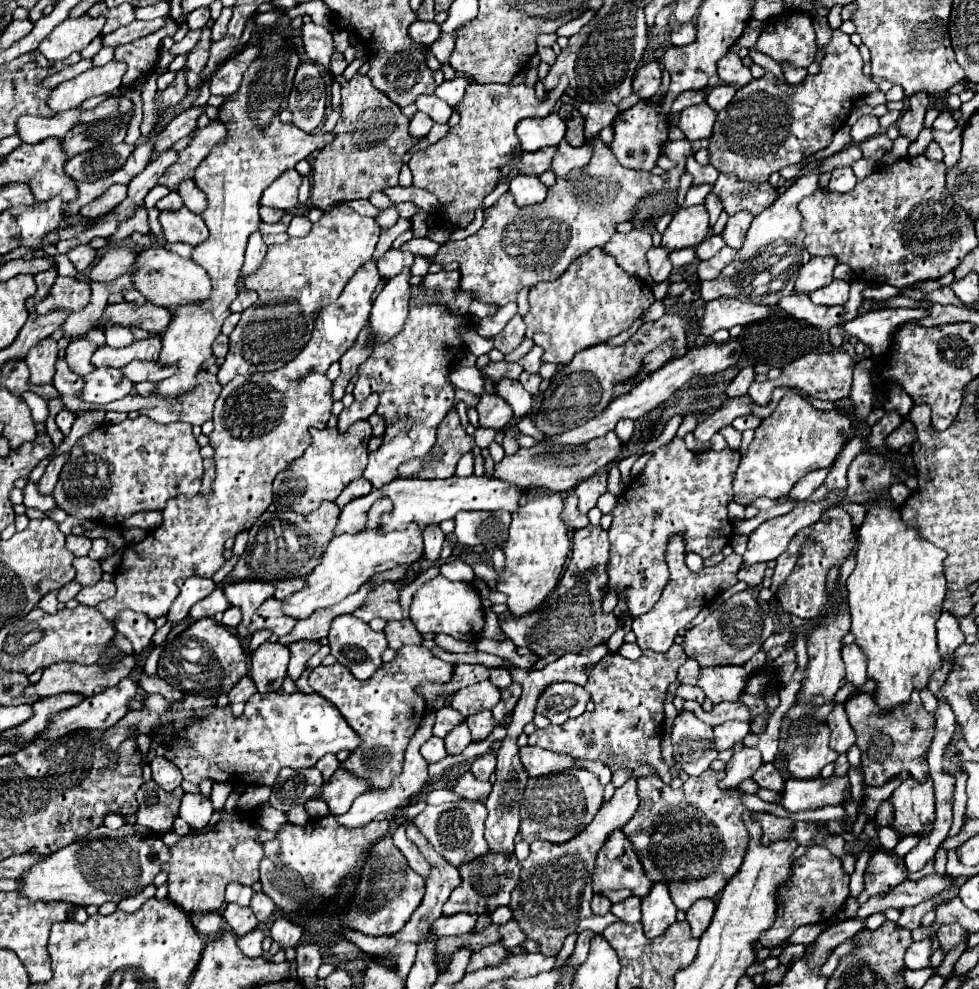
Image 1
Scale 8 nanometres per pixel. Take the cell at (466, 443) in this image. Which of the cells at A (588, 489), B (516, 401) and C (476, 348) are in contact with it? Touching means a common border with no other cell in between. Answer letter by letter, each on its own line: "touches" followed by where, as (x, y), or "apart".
A: apart
B: apart
C: apart

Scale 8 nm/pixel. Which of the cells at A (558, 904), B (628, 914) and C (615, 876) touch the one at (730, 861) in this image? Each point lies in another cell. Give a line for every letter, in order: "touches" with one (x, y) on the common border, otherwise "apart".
A: touches (636, 805)
B: apart
C: touches (636, 856)

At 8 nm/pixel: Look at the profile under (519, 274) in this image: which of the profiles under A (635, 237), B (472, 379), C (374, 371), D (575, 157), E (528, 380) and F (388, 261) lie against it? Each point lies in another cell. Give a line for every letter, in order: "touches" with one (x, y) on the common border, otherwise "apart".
A: touches (609, 239)
B: apart
C: touches (463, 289)
D: touches (580, 167)
E: apart
F: apart

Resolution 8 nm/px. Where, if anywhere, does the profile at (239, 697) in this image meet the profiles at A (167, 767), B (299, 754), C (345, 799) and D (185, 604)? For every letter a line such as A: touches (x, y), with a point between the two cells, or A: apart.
A: apart
B: touches (243, 708)
C: apart
D: apart

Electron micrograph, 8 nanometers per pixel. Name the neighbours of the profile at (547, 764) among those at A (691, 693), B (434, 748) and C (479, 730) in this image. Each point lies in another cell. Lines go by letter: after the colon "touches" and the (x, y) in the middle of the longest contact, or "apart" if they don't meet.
A: apart
B: apart
C: apart

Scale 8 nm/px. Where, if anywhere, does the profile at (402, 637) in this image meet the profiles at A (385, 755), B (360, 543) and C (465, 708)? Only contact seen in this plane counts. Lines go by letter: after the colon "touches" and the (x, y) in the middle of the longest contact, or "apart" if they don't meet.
A: touches (407, 644)
B: apart
C: apart

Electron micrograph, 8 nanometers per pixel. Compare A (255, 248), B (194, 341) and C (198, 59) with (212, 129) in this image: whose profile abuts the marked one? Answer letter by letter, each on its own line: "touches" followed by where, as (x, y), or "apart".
A: apart
B: touches (213, 146)
C: apart

